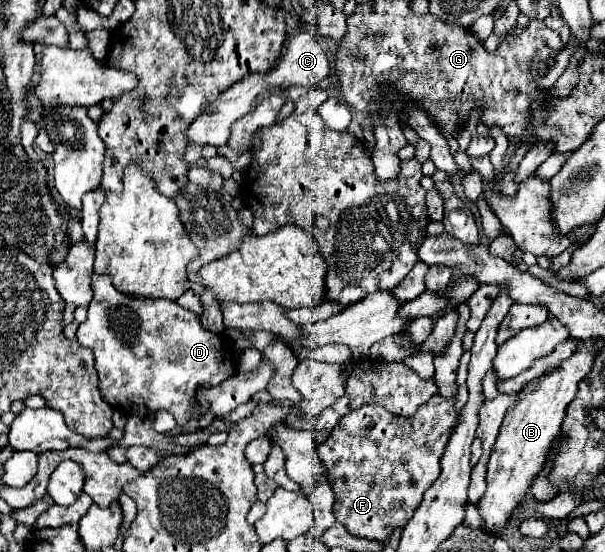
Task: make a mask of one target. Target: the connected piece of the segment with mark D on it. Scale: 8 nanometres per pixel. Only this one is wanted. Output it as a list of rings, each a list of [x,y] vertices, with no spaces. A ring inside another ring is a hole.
[[[92,274],[94,298],[88,306],[88,318],[78,326],[78,342],[94,352],[96,370],[100,376],[100,392],[112,406],[120,406],[130,414],[148,416],[156,410],[168,410],[178,424],[184,424],[190,416],[190,408],[196,404],[196,390],[200,386],[218,386],[234,376],[234,358],[226,349],[224,338],[212,334],[200,324],[200,318],[184,310],[166,298],[132,298],[114,288],[106,274]]]

